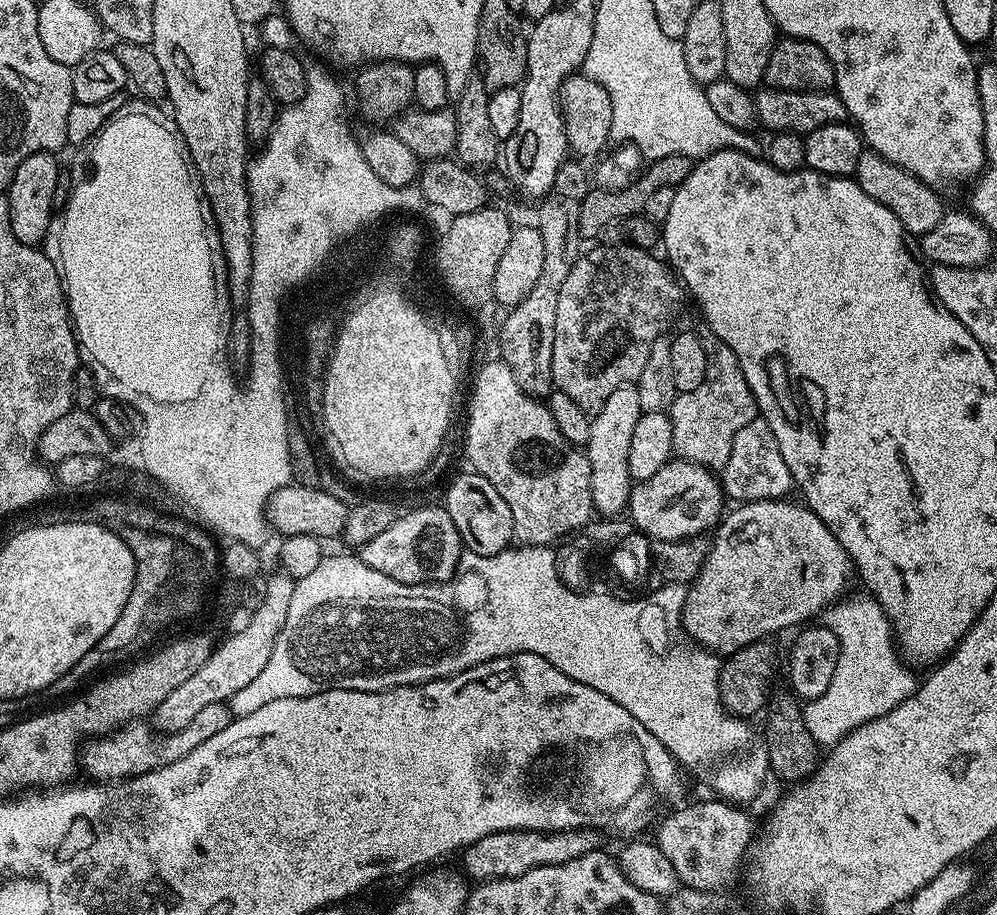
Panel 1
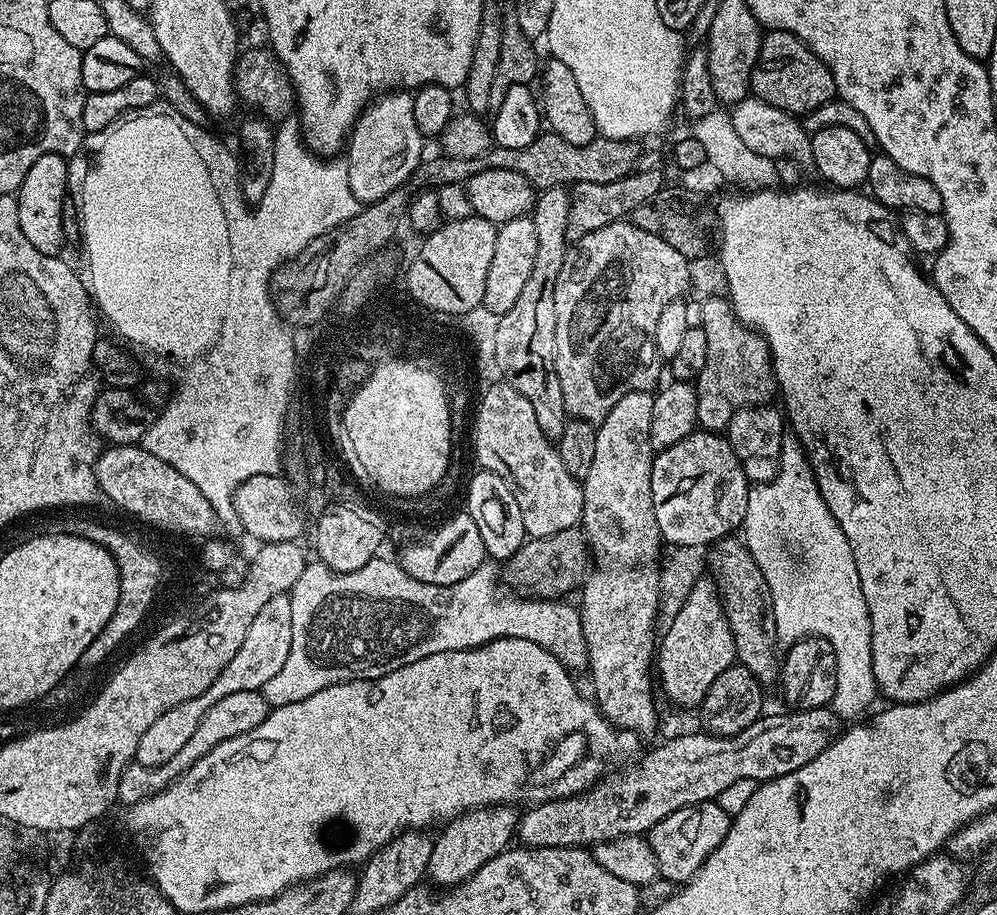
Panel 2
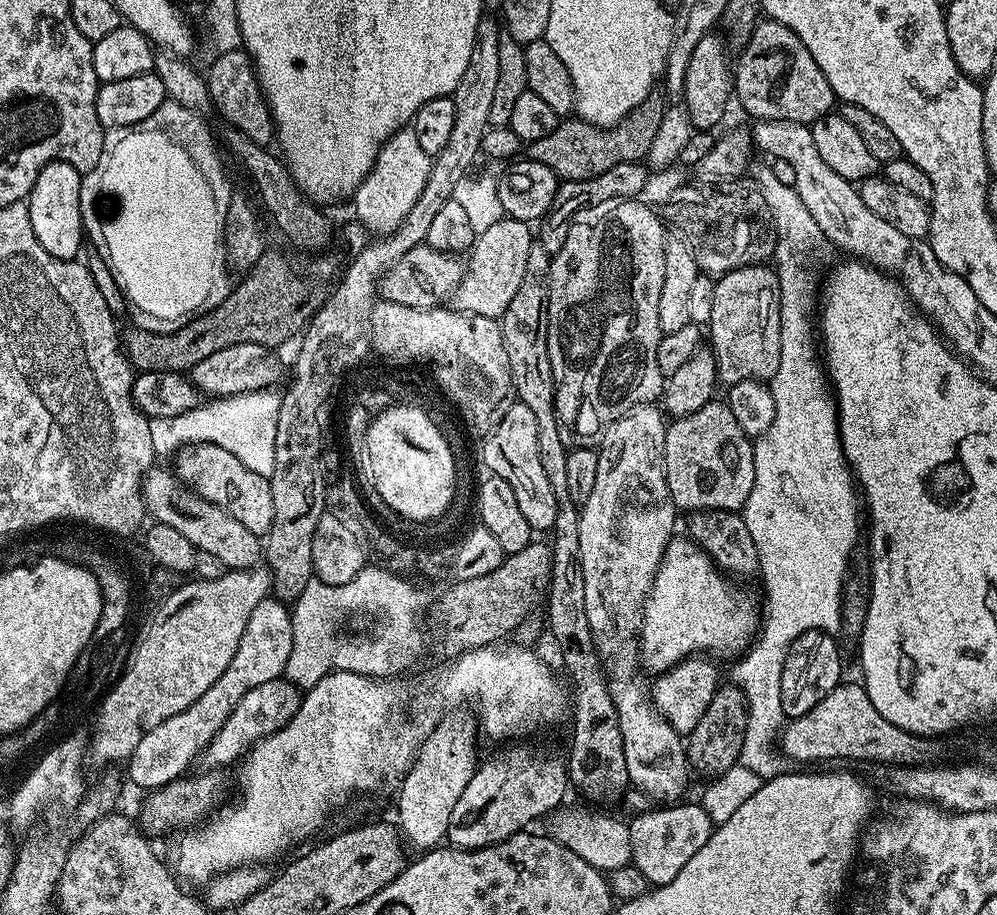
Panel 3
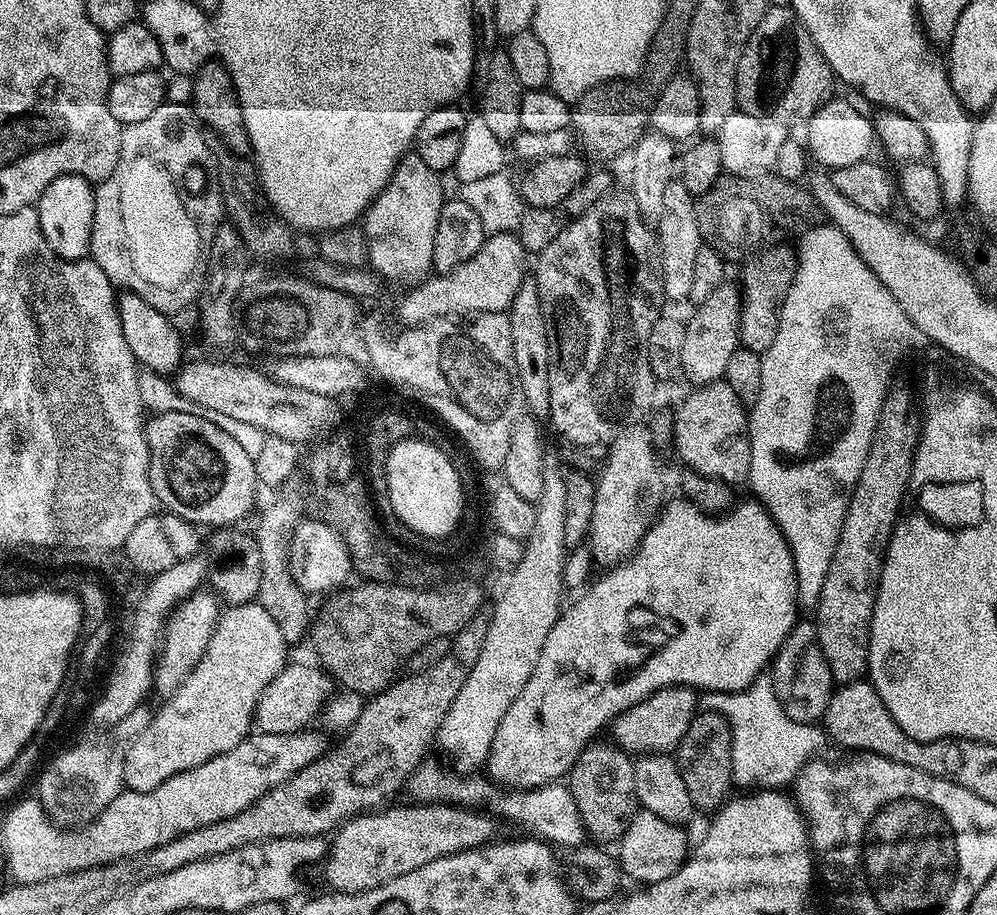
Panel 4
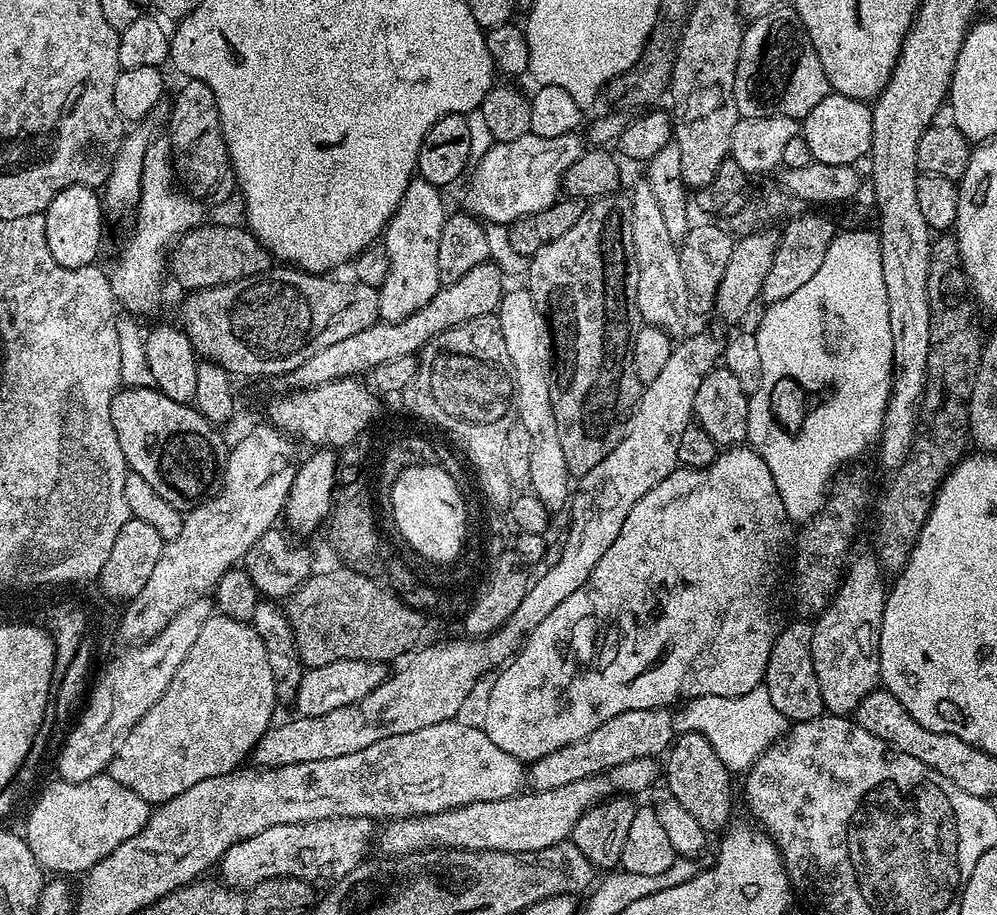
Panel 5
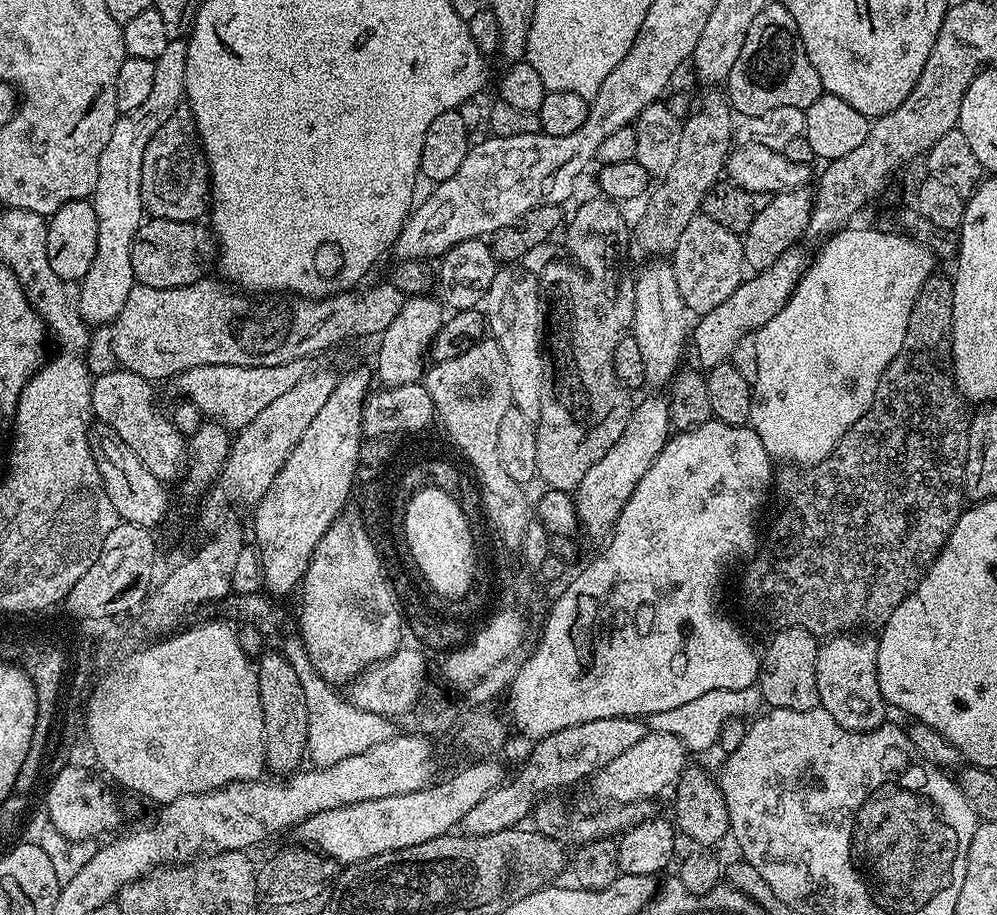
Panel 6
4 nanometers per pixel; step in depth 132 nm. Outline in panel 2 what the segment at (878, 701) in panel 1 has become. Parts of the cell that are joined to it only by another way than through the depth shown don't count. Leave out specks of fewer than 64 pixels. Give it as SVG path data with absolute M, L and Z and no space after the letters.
M785 438L778 474L774 474L770 482L749 487L743 527L748 528L746 543L752 550L754 562L758 562L770 586L777 645L791 646L807 636L825 636L830 643L835 644L838 662L836 696L830 705L832 711L841 718L866 711L878 700L872 665L872 619L866 606L866 594L862 594L858 566L854 566L854 550L850 550L850 542L846 542L842 526L838 526L834 514L830 514L826 502L822 502L818 482L812 473L812 463L808 461L808 455L804 453L799 440Z

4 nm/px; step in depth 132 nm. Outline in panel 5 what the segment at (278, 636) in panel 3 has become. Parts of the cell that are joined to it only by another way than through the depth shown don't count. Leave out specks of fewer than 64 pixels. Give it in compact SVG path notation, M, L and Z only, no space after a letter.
M213 614L209 616L206 626L202 626L202 634L198 634L198 642L194 642L194 646L190 650L190 654L186 654L182 666L178 666L178 674L174 674L166 694L162 694L162 698L158 698L158 702L154 702L154 706L150 706L150 710L146 710L144 717L129 732L124 733L120 743L116 745L116 754L106 769L107 775L112 776L114 782L122 782L122 786L126 786L126 790L134 790L134 794L138 794L138 798L142 798L150 806L165 804L178 794L190 790L190 786L194 786L206 778L226 776L229 772L237 771L243 765L240 763L251 757L252 751L256 749L256 744L262 738L262 734L267 732L273 723L272 711L275 708L278 708L278 701L274 686L274 674L270 670L270 661L266 659L266 646L262 642L262 638L258 638L251 623L243 624L234 618Z

